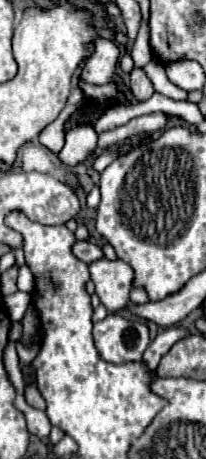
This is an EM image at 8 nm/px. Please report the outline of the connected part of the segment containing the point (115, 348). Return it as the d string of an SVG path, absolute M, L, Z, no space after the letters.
M108 314L104 320L94 322L94 346L106 362L138 362L148 342L148 328L142 320L126 320L118 314Z

